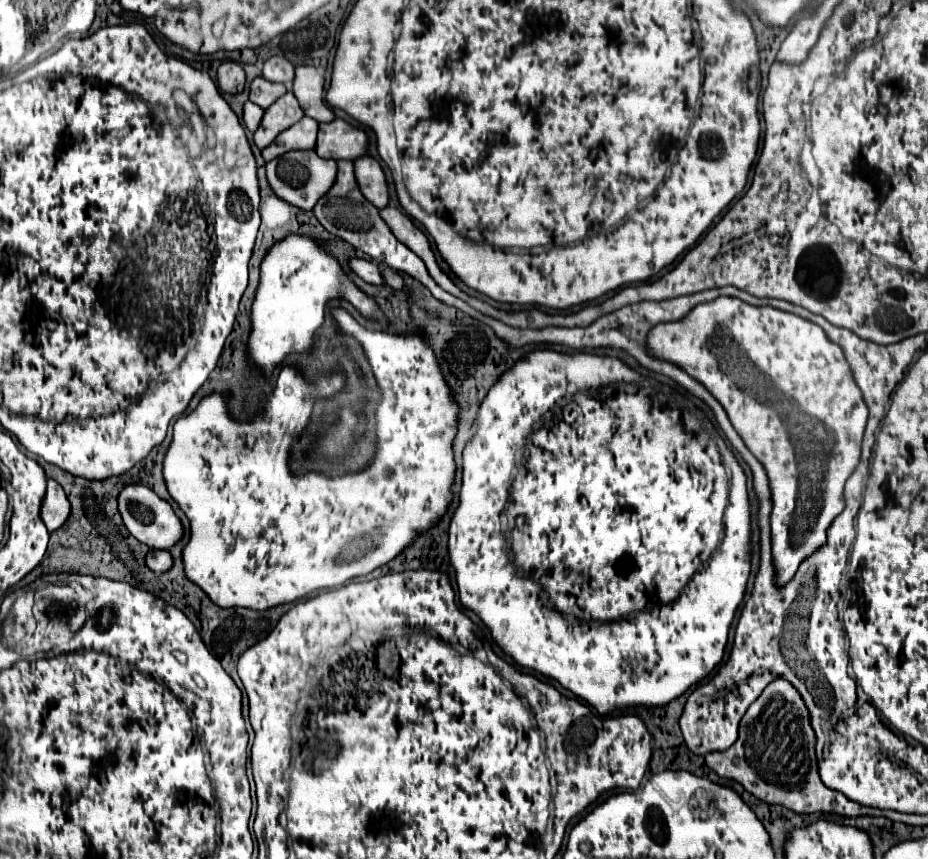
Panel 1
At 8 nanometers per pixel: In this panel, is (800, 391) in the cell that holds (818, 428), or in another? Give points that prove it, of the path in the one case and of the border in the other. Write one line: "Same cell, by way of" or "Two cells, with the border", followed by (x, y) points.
Same cell, by way of (800, 413)

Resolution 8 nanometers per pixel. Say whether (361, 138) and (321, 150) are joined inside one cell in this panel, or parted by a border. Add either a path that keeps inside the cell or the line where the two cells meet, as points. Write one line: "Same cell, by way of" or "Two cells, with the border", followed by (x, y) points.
Same cell, by way of (355, 133)

